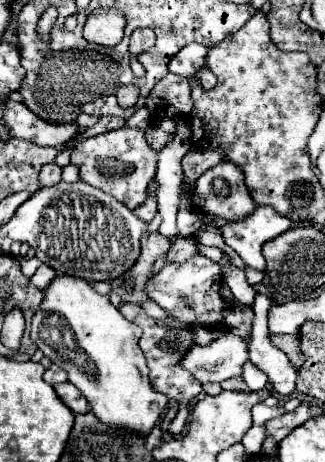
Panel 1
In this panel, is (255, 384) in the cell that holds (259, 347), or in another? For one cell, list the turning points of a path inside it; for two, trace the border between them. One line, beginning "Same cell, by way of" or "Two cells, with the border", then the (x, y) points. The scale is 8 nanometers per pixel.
Two cells, with the border (249, 359), (260, 370), (262, 370), (264, 374), (266, 374), (266, 376), (268, 377), (268, 382)

